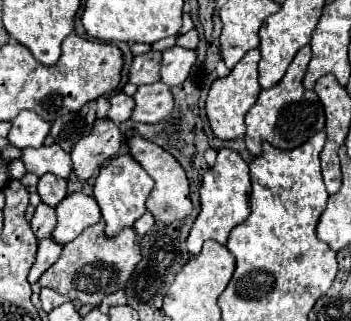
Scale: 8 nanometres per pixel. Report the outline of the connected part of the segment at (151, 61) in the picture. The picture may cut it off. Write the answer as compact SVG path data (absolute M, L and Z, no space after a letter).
M149 51L149 53L137 55L133 59L133 63L129 65L129 83L133 83L133 85L157 83L159 69L161 69L161 53L159 51Z

